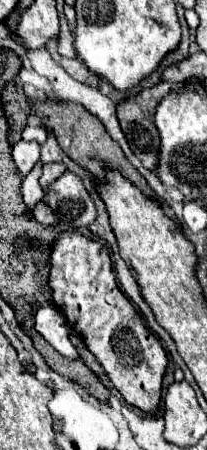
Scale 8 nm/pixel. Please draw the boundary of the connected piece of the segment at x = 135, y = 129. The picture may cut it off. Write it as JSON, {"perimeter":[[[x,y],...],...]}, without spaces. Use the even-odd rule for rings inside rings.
{"perimeter":[[[162,82],[148,90],[142,90],[116,104],[118,122],[130,142],[132,152],[140,158],[144,168],[154,170],[158,160],[158,130],[154,126],[154,108],[168,94],[170,88],[178,90],[182,84]]]}

